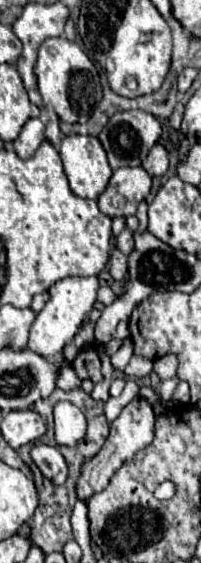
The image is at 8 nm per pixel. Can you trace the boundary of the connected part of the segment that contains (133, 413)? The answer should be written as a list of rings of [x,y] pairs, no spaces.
[[[138,396],[134,398],[122,412],[120,416],[110,424],[110,434],[106,438],[106,442],[102,444],[102,448],[98,450],[98,454],[86,462],[82,462],[80,466],[80,476],[76,482],[76,494],[80,500],[88,500],[96,490],[104,490],[112,478],[112,474],[126,462],[130,460],[138,450],[146,448],[152,440],[154,440],[154,412],[152,412],[152,404]]]

